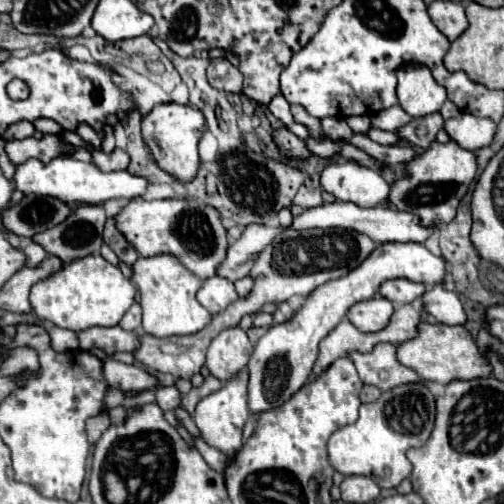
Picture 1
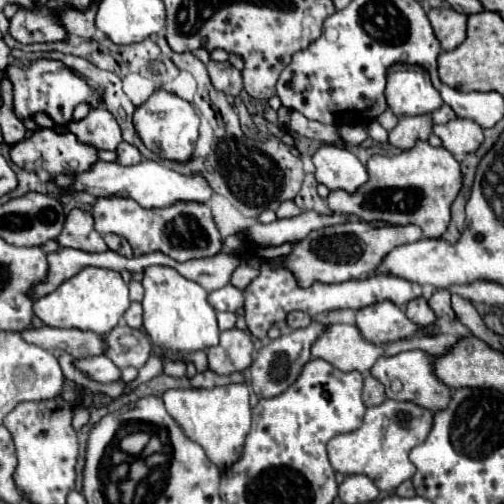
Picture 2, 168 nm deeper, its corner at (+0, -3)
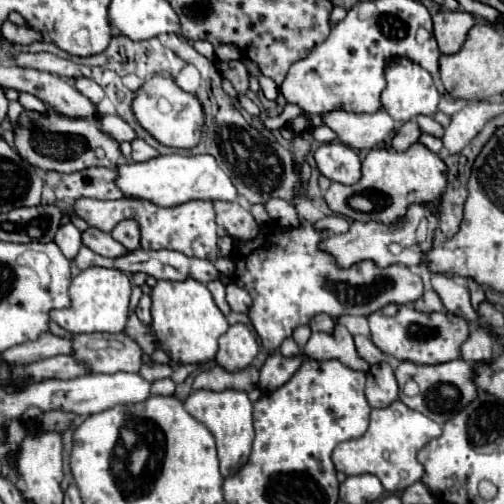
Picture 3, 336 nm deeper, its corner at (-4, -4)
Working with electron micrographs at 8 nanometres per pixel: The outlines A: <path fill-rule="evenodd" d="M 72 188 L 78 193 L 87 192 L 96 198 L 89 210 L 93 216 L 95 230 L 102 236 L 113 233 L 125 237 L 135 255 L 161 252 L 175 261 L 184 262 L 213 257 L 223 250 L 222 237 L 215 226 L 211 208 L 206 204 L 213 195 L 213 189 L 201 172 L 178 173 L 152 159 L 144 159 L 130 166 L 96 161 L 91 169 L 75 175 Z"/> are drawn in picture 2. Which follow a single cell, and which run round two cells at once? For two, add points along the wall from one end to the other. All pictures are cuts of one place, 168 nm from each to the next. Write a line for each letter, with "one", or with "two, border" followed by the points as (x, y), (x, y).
A: two, border (95, 197), (110, 195), (126, 196), (145, 208), (161, 208), (180, 200), (205, 203)

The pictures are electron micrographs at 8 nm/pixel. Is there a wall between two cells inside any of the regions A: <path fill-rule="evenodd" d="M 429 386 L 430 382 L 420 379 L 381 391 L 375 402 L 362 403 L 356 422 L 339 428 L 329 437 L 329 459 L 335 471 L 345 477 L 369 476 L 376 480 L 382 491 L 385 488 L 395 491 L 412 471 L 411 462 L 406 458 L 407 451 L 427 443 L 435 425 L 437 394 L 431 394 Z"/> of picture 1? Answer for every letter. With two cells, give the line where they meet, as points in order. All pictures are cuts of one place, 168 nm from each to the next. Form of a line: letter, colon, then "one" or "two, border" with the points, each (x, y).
A: one

